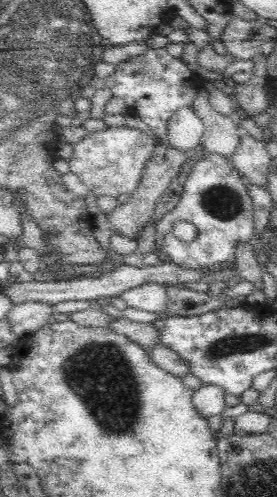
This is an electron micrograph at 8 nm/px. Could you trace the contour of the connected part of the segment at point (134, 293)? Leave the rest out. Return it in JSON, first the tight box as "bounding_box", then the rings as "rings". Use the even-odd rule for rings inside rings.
{"bounding_box":[120,282,169,313],"rings":[[[147,282],[129,288],[120,294],[129,307],[162,313],[169,307],[169,298],[164,284]]]}

